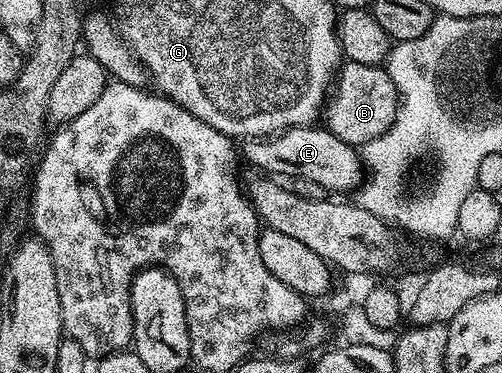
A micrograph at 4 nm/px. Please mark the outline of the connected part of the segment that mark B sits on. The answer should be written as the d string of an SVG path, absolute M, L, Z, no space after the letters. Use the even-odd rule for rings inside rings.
M344 62L337 72L333 90L325 103L325 126L328 131L341 137L341 141L359 149L391 128L398 111L399 91L393 85L387 70L382 66Z

